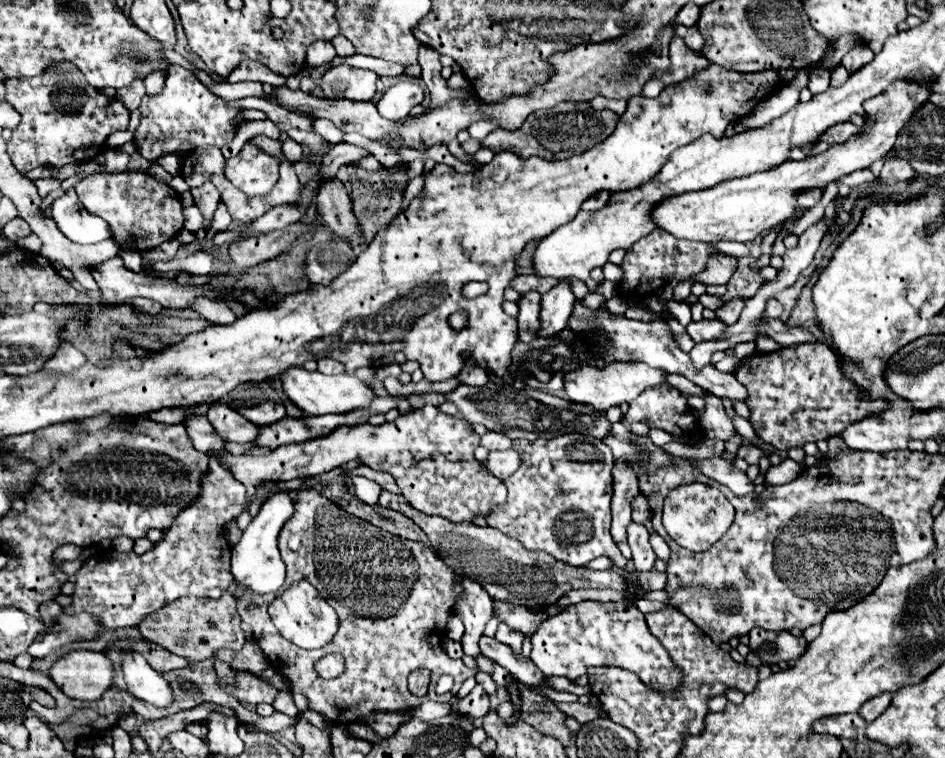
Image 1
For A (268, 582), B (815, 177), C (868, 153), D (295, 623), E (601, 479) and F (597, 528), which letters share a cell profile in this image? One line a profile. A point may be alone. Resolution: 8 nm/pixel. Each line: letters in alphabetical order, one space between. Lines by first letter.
A
B C
D
E F

